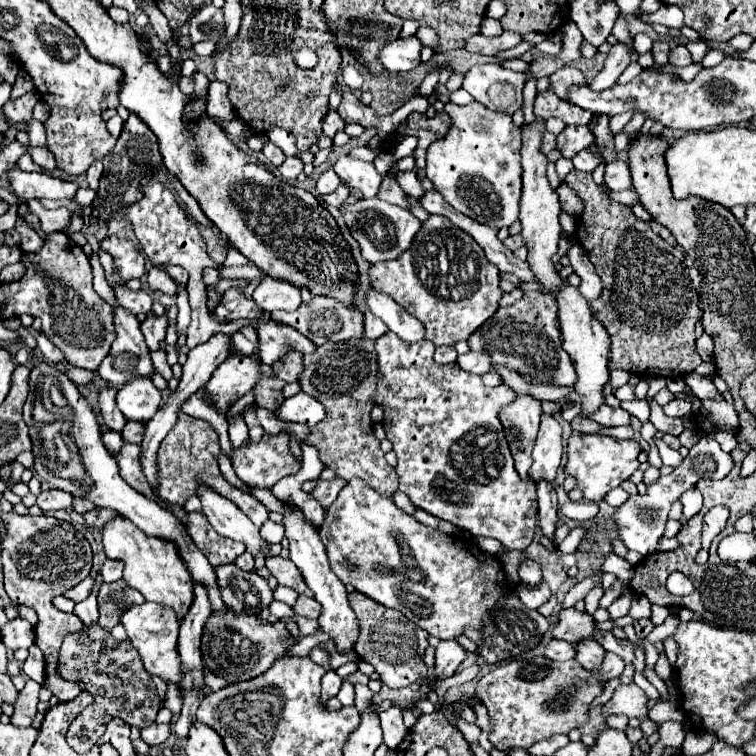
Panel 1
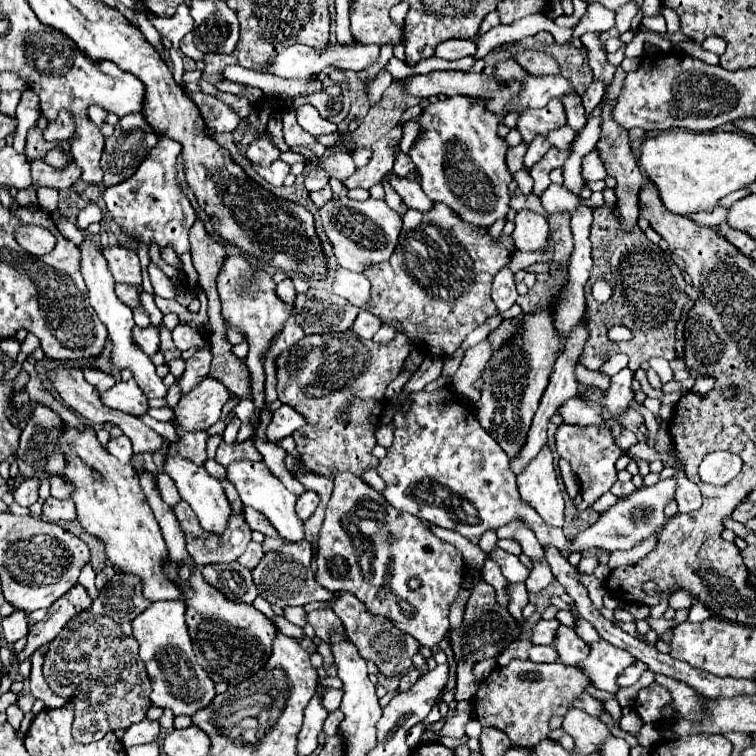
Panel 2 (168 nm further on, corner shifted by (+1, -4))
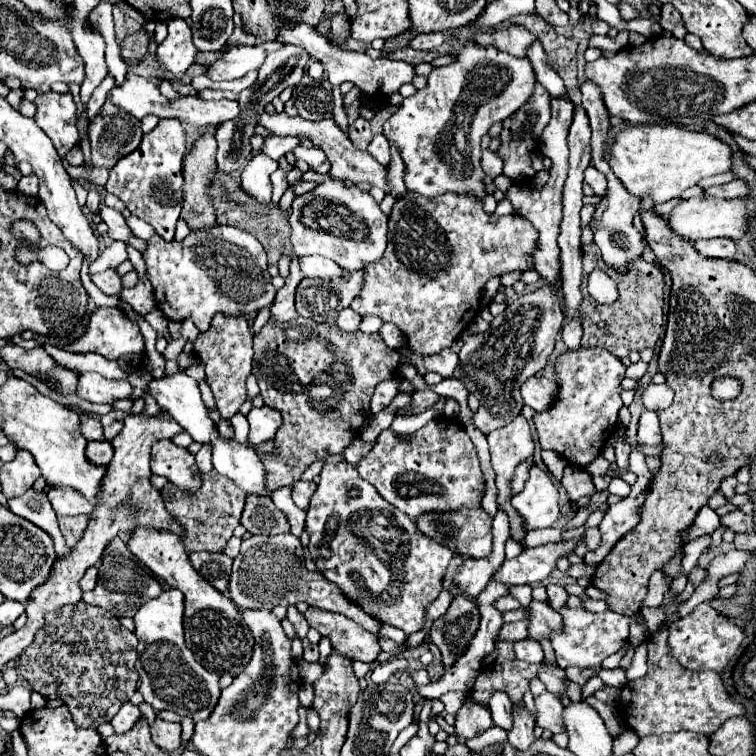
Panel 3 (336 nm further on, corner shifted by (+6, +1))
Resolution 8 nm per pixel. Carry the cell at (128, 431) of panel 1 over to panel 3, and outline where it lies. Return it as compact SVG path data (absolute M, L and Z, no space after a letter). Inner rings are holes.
M108 440L88 442L88 458L92 458L92 462L108 464L112 460L112 454L114 454L114 448L112 448L112 444Z

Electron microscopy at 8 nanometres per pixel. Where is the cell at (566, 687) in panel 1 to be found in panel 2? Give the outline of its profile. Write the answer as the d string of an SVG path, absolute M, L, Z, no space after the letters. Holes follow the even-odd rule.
M513 659L505 667L495 667L489 677L479 681L479 689L473 697L473 711L481 725L505 731L513 745L533 747L547 739L551 731L549 717L553 713L563 717L565 711L571 709L573 699L577 699L587 685L589 677L577 667L561 665L559 661L545 665L529 659Z

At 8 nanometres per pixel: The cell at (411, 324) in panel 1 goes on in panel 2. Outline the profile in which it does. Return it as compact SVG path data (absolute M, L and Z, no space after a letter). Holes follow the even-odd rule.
M337 269L333 277L333 291L357 307L365 307L369 301L371 285L363 273L353 273L347 269Z

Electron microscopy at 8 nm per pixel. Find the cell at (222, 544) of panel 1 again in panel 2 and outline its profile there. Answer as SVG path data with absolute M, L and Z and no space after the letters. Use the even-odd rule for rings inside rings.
M179 501L171 509L177 515L181 529L185 531L187 551L199 567L209 563L235 561L251 541L251 529L239 515L231 517L229 527L223 535L213 535L199 525L199 519L185 501Z

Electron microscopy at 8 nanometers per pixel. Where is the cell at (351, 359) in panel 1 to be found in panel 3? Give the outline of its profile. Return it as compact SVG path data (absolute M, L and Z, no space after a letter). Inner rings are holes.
M298 316L296 322L284 322L284 326L272 326L268 322L260 334L254 336L254 376L260 384L260 396L266 406L282 412L282 426L276 432L278 456L262 458L268 470L268 490L292 484L300 480L302 472L316 460L324 460L332 454L342 454L358 436L364 426L364 416L370 416L370 400L374 388L394 376L400 362L400 354L390 350L380 334L344 332L334 324L308 322Z

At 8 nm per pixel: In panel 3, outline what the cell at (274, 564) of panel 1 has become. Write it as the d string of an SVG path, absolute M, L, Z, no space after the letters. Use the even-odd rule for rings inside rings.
M278 534L278 536L252 536L244 540L240 550L240 558L234 560L232 566L232 584L230 584L230 598L236 602L238 608L244 610L272 610L274 606L290 606L298 602L308 602L310 606L318 606L330 612L344 614L360 624L364 630L380 636L380 620L366 614L360 606L348 600L342 590L326 580L320 572L310 572L304 564L302 542L294 534Z

